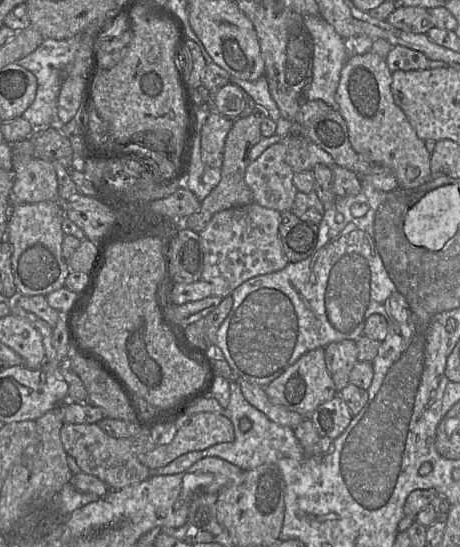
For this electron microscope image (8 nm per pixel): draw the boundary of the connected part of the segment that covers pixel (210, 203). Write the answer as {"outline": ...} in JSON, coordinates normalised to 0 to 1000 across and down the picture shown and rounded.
{"outline":[[[554,196],[543,210],[511,219],[489,256],[487,287],[480,305],[480,329],[459,353],[437,367],[433,382],[396,404],[396,413],[426,426],[446,419],[459,399],[474,388],[541,375],[550,369],[550,358],[533,335],[533,314],[541,294],[546,272],[567,256],[567,225],[583,214],[570,196]]]}

